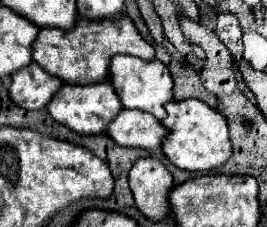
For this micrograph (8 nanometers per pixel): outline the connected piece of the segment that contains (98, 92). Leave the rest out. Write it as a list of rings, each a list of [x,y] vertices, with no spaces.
[[[109,82],[91,84],[91,86],[65,84],[65,88],[61,88],[61,96],[57,96],[57,100],[53,100],[53,104],[49,104],[49,108],[47,108],[47,112],[53,116],[53,120],[71,128],[77,134],[101,134],[101,132],[105,132],[107,126],[117,118],[117,114],[121,110],[123,110],[123,104]]]

